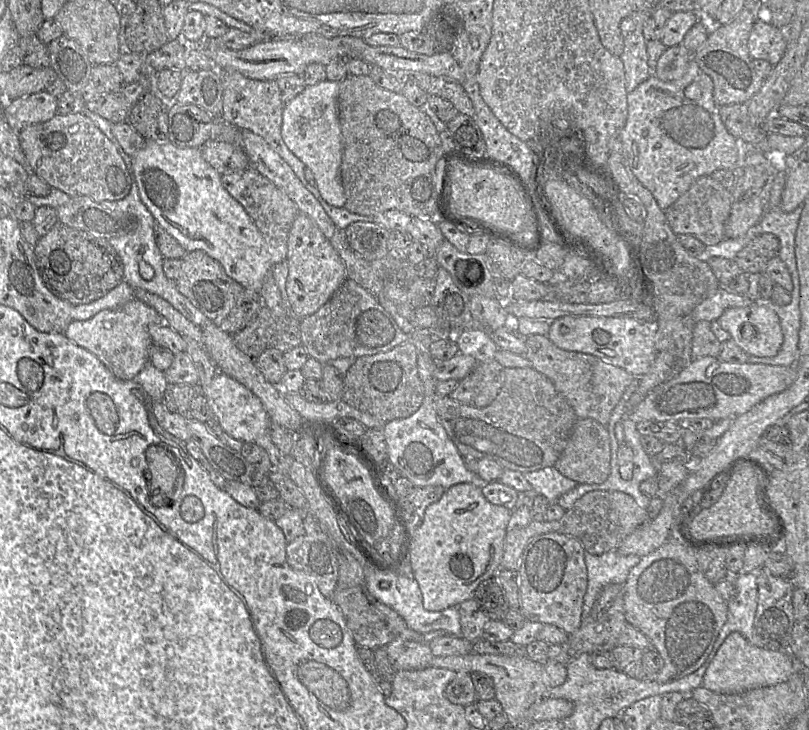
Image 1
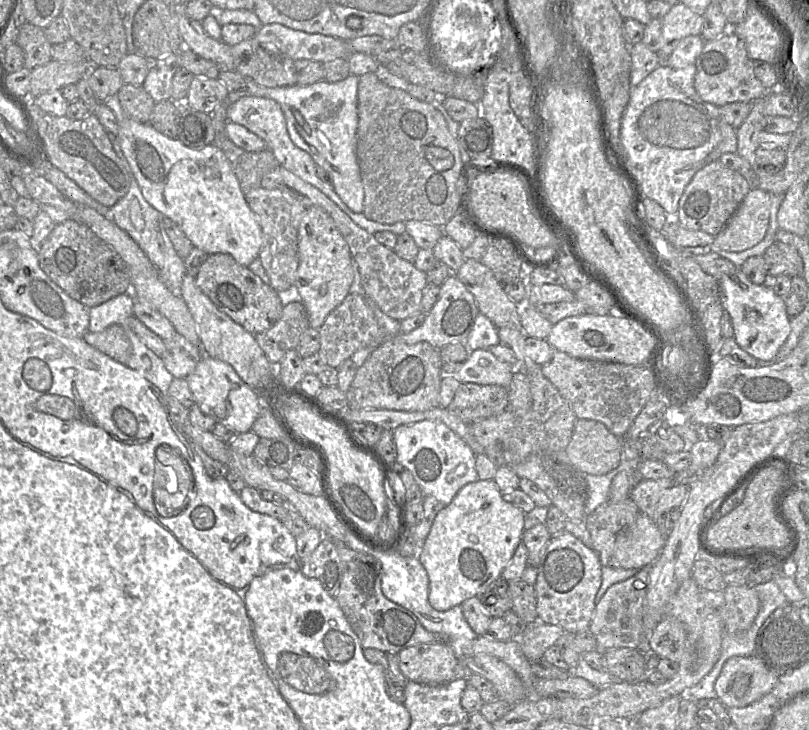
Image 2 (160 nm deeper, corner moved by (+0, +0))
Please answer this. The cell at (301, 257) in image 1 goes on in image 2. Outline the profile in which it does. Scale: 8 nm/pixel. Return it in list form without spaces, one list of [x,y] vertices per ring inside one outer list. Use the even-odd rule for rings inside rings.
[[[307,208],[298,229],[299,266],[295,286],[304,304],[309,325],[319,329],[327,316],[349,294],[353,282],[349,246],[335,225],[332,217],[322,208]]]

